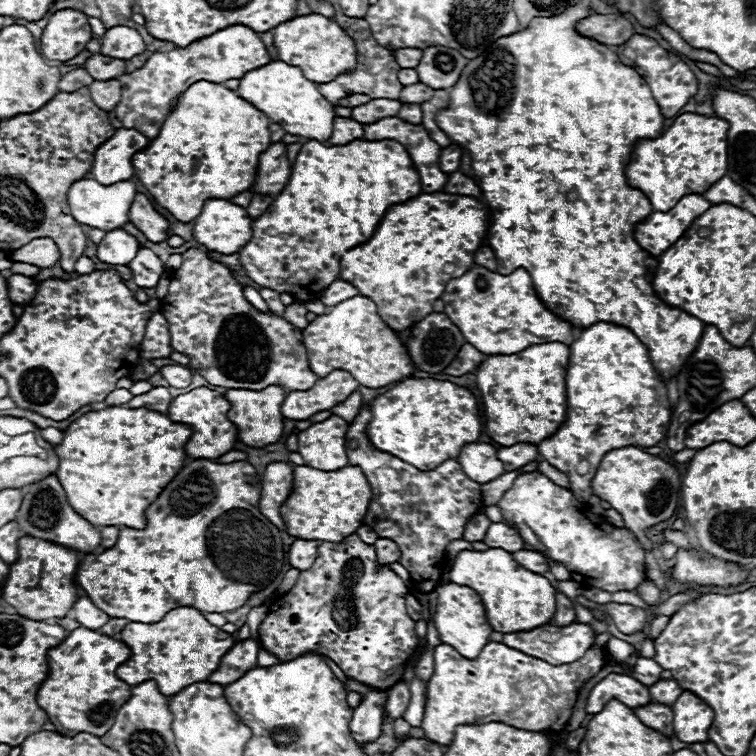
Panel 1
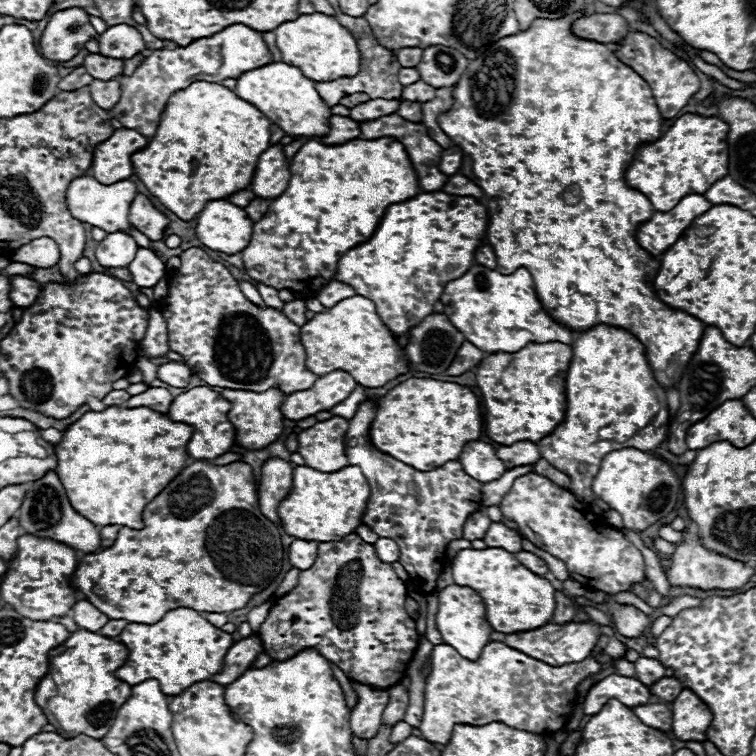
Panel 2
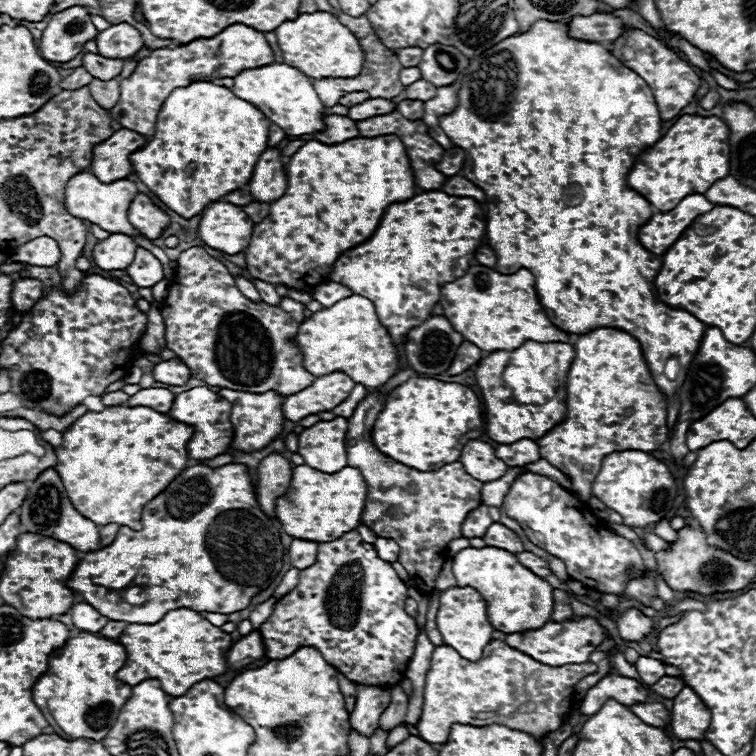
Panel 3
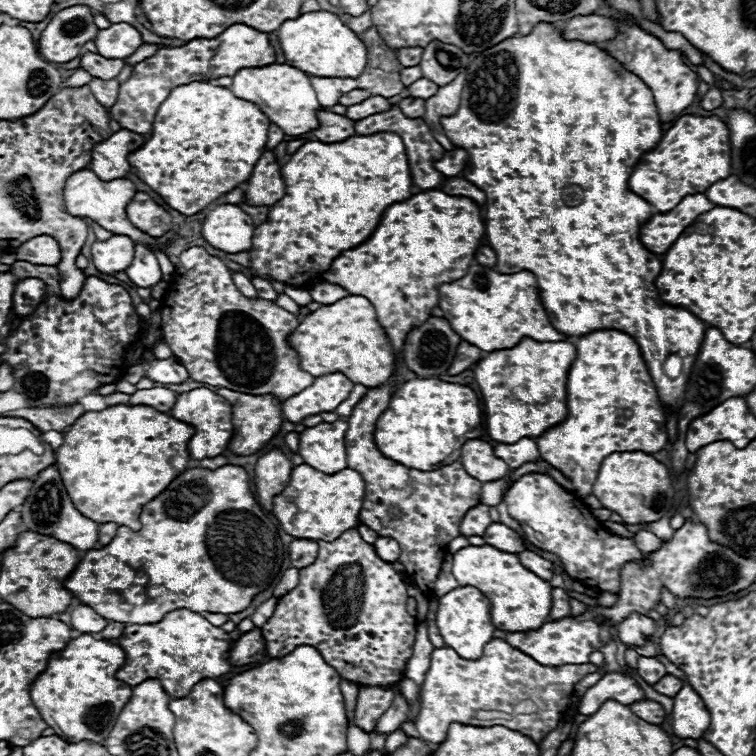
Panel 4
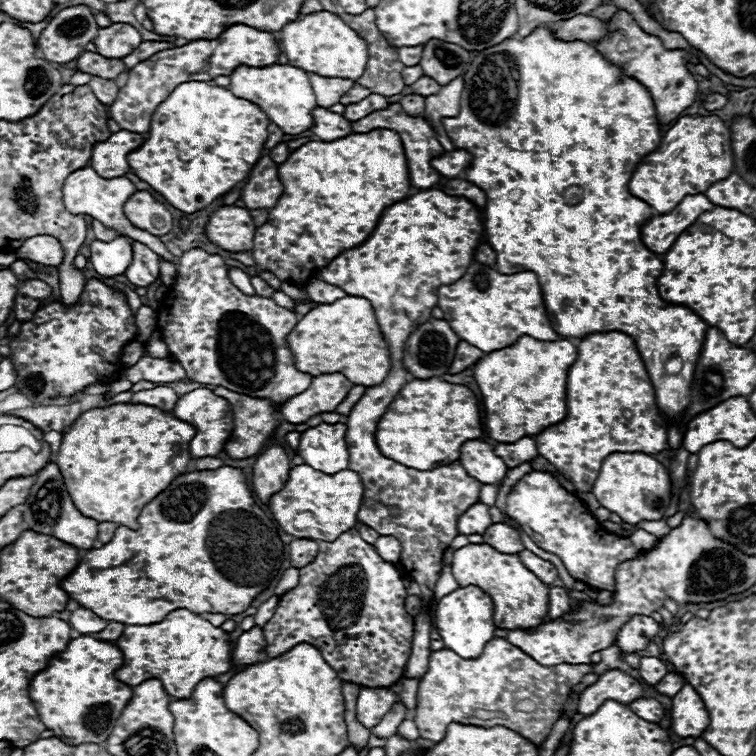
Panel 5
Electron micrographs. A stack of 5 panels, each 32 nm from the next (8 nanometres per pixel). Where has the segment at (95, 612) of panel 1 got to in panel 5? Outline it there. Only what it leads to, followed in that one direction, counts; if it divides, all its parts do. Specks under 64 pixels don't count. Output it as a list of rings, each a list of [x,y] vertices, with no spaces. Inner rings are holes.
[[[76,608],[70,616],[70,626],[72,630],[76,630],[78,634],[94,634],[106,628],[106,620],[102,620],[100,616],[96,616],[94,612],[86,610],[86,608]]]

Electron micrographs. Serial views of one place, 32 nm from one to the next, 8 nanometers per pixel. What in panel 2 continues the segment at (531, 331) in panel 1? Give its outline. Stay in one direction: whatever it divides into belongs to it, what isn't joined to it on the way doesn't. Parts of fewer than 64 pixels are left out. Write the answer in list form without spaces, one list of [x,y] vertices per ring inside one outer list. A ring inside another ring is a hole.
[[[474,264],[462,278],[444,286],[440,302],[444,304],[444,314],[454,328],[486,354],[516,352],[528,342],[572,344],[572,332],[544,314],[534,290],[534,280],[526,268],[518,268],[514,274],[504,276],[496,270]]]

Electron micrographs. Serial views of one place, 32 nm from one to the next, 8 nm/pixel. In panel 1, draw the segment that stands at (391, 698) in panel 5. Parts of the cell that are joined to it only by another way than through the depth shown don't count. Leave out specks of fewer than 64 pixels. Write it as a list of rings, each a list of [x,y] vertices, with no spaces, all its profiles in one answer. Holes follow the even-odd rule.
[[[352,678],[348,680],[348,688],[362,696],[362,702],[360,702],[360,706],[354,708],[352,720],[350,720],[352,738],[356,742],[372,742],[380,736],[382,712],[384,712],[388,694],[386,694],[386,690],[374,690]]]

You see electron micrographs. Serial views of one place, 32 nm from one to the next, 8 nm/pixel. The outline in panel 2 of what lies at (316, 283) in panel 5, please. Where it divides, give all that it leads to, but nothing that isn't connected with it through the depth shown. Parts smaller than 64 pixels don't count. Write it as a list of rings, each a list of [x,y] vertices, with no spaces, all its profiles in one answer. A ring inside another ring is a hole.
[[[332,280],[330,284],[322,286],[322,288],[316,292],[314,298],[320,300],[322,306],[332,308],[332,304],[338,304],[340,300],[344,300],[344,298],[348,298],[348,296],[354,296],[354,294],[356,294],[356,292],[354,292],[348,284],[342,284],[342,282]]]

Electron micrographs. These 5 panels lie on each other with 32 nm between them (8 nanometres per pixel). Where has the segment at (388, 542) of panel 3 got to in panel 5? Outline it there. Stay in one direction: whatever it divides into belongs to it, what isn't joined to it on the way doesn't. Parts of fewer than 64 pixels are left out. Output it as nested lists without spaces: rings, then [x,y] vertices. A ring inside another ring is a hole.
[[[380,536],[374,544],[376,552],[380,552],[380,556],[384,556],[384,560],[388,562],[398,562],[400,552],[402,552],[402,544],[394,538],[394,536]]]

